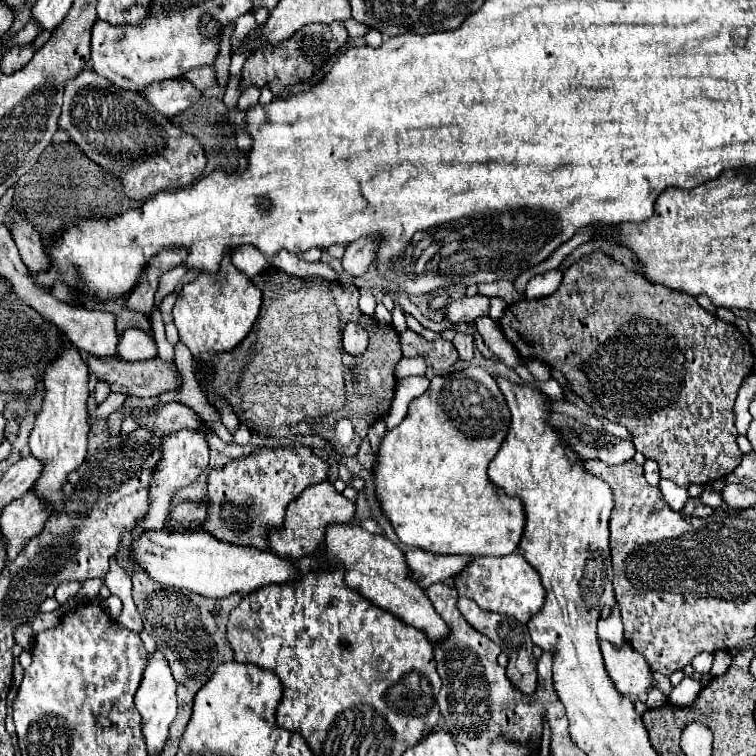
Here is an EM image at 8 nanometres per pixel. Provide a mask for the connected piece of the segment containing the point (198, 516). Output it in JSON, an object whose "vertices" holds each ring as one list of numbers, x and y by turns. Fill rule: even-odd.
{"vertices":[[201,497,199,501,181,501,171,511,171,517,165,523,165,529,201,529,207,517,207,501]]}

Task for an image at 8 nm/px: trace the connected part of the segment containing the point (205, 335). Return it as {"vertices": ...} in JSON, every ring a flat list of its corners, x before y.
{"vertices":[[225,257,217,277,201,273,181,289,173,307,173,323,179,331,179,339,193,353,193,359,199,359,205,351,225,353,239,345,251,331,259,307,261,291,239,269,235,269,233,263,229,263,229,257]]}

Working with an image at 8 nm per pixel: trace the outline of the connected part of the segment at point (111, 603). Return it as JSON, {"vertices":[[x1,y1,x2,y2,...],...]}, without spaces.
{"vertices":[[111,595,111,597,105,601,105,611,107,611,107,615,109,615,111,619,117,619,117,617,121,615,121,611,123,611,121,599,115,597,115,595]]}

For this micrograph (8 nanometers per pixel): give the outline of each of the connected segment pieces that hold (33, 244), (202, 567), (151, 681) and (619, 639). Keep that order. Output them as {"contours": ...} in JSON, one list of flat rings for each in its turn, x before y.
{"contours":[[[15,215,9,231,11,231,11,237,13,237,27,269,31,273,45,271,49,267,49,257,45,255,41,235,37,231,33,231,33,225,29,225,29,221,25,221,25,217]],[[147,531,133,541,131,555,137,565,145,569,145,573,167,585,177,589,187,589,191,593,223,599,233,593,253,593,269,583,285,583,297,581,299,571,287,559,277,557,271,551,255,549,255,547,239,547,233,543,225,543,211,533,191,531,191,533,169,533,169,531]],[[155,653,149,657,149,665,143,673,143,681,139,685,139,691,135,695,135,707,141,713,141,729,143,737,147,743,147,753,149,755,161,755,167,735,169,735,169,725,173,723,177,715,177,699,175,699,175,679,171,675,171,669,161,653]],[[617,607,611,609,609,619,601,619,599,621,599,627,597,629,599,629,599,637,601,639,611,641,613,645,625,645,623,623,621,623,621,615,619,615,619,609]]]}

